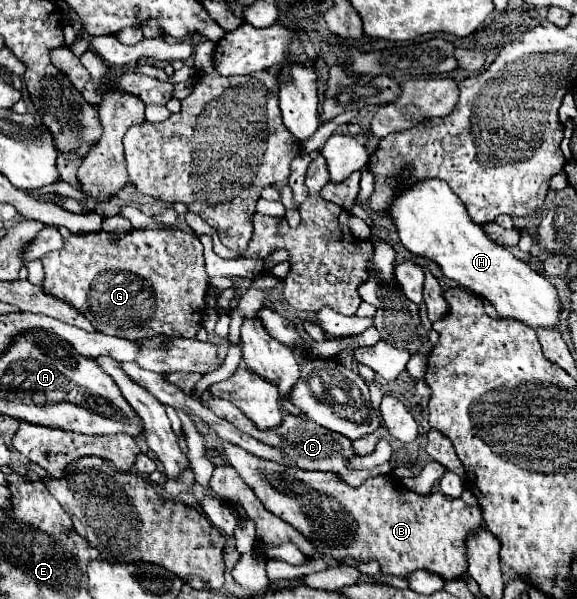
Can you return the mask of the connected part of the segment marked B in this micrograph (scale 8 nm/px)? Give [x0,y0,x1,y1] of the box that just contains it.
[222,443,484,579]

